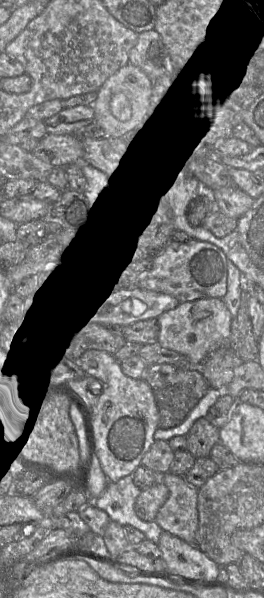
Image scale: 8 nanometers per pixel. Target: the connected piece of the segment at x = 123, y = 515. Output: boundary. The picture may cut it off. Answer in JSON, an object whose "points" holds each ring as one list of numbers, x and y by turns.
{"points":[[133,474,121,478,118,482,109,482,104,492,93,504,108,514,111,520,123,527,130,525,144,533,146,539,158,544,161,527,154,521,141,520,135,513,134,505,141,493,133,481]]}

